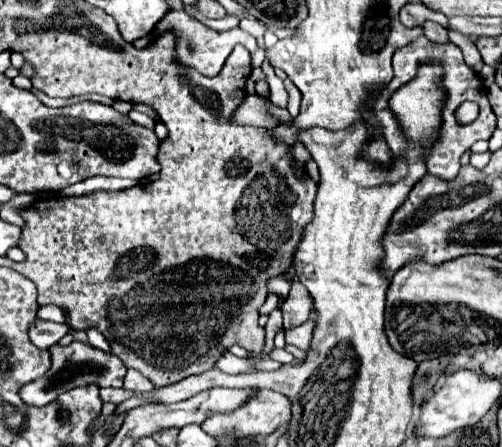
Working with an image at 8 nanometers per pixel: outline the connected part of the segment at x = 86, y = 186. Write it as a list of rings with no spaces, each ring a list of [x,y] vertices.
[[[91,177],[65,188],[65,195],[83,195],[97,190],[121,191],[133,187],[135,181],[116,177]]]

